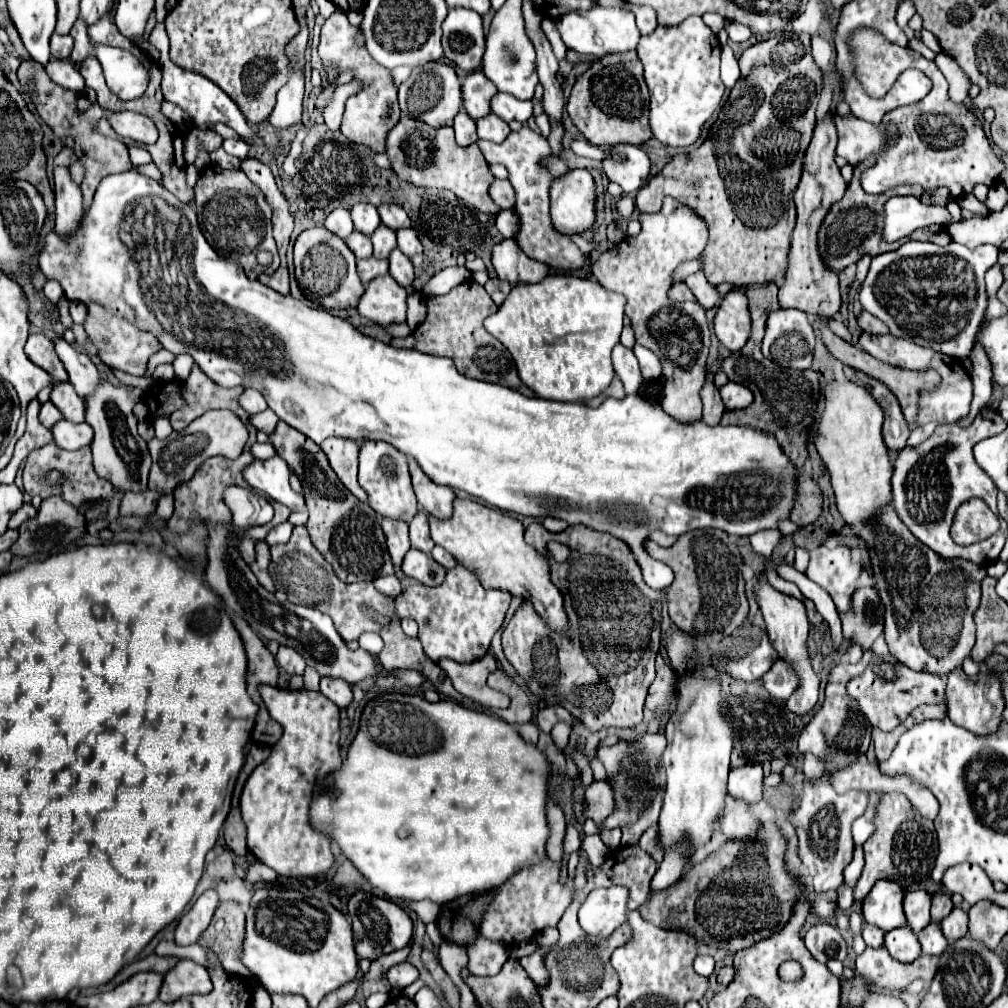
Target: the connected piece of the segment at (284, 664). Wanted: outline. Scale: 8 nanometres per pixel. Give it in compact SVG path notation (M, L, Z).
M280 646L278 654L276 654L276 662L278 662L278 666L288 676L302 676L304 674L304 668L306 668L304 658L296 650L292 650L288 646Z

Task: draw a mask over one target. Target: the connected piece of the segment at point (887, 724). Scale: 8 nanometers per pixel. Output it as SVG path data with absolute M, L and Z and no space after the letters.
M874 654L866 670L860 676L852 678L846 690L858 702L858 708L870 720L870 724L884 732L890 732L896 726L900 726L920 704L946 702L946 682L940 676L910 670L908 666L902 666L892 654Z

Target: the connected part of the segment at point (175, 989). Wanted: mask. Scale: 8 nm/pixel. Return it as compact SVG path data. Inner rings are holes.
M180 958L176 966L164 974L158 998L162 1002L174 1002L190 994L208 994L210 990L212 982L208 970L194 960Z

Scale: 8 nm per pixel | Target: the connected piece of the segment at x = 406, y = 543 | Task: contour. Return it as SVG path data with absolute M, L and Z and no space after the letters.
M384 518L382 520L382 530L386 536L386 546L392 556L394 566L398 568L402 564L404 554L410 550L410 540L408 540L408 524L402 520L394 518Z

